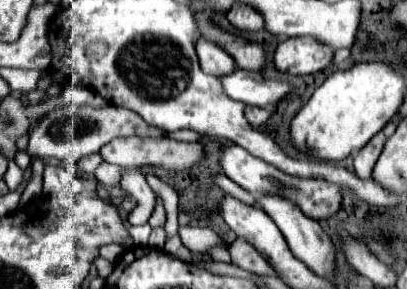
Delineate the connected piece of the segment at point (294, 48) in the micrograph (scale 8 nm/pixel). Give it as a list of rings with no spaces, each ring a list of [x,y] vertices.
[[[289,37],[277,45],[275,67],[289,75],[311,75],[331,65],[333,49],[315,37]]]

